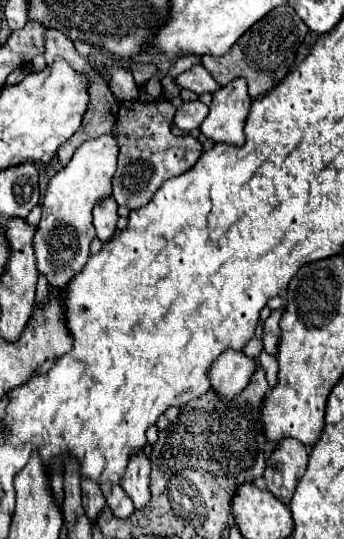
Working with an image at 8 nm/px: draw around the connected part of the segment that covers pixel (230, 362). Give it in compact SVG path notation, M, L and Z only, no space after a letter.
M225 350L209 370L211 390L221 396L223 402L233 400L251 380L255 372L255 362L243 352Z

